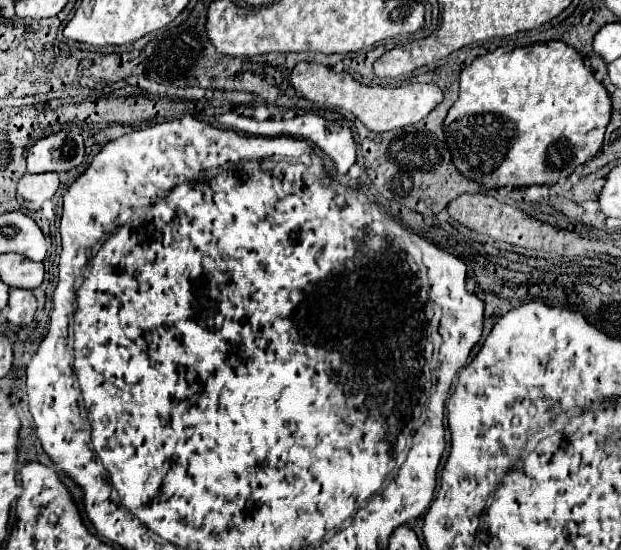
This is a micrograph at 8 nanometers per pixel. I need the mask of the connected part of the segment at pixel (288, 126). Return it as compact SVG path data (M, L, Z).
M223 114L217 118L219 126L223 128L231 128L231 130L237 130L237 132L243 132L243 134L255 134L255 136L293 136L293 138L303 138L303 140L309 140L313 144L317 144L337 166L337 172L339 174L345 174L353 164L355 164L355 158L357 158L357 148L355 148L355 138L353 138L353 132L349 126L345 124L339 124L337 120L327 120L323 116L317 116L317 114L299 114L291 120L255 120L251 116L243 116L243 114Z

